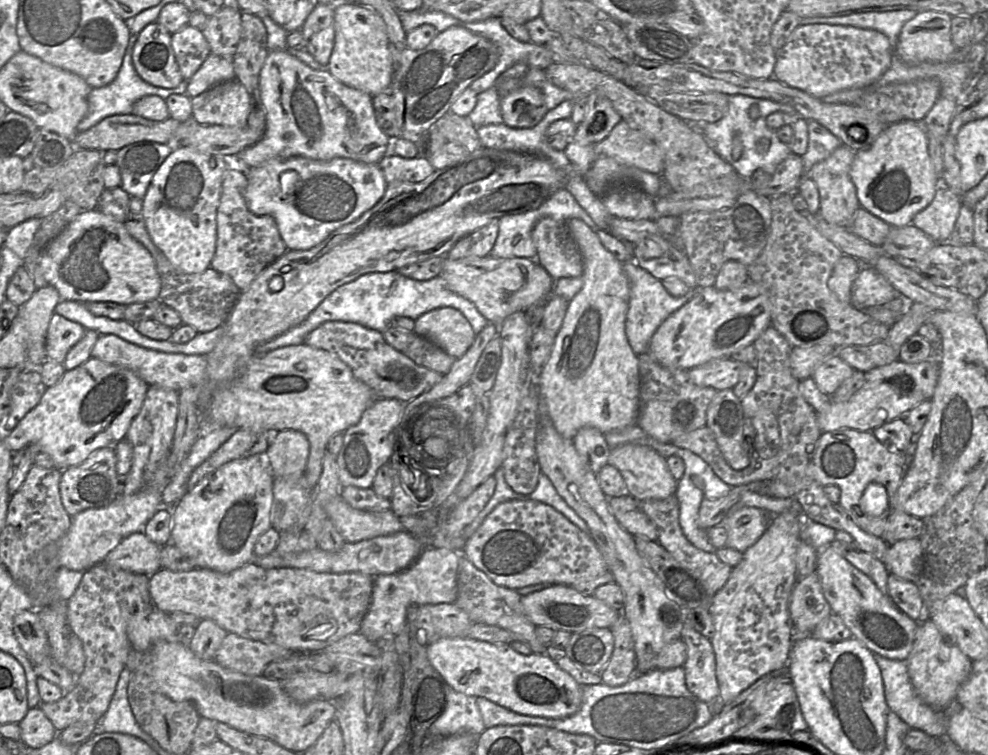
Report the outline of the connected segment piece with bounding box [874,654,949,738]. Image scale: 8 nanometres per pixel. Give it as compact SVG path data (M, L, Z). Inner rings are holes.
M877 654L874 657L881 672L889 710L897 714L910 729L921 730L933 738L945 738L949 717L943 711L929 707L919 698L910 680L906 662L891 660Z

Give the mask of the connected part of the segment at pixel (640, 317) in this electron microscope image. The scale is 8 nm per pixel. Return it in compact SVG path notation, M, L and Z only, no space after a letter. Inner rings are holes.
M635 261L623 263L623 270L629 281L629 306L626 315L625 332L628 342L636 355L648 352L653 334L659 326L675 311L691 300L699 288L691 288L684 296L674 297L664 288L662 281L647 270L639 267Z

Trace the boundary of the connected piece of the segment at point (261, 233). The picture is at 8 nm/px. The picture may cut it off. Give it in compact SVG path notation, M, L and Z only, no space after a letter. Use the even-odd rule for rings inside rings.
M229 164L216 212L217 240L210 263L212 269L228 275L241 292L250 286L264 268L287 251L275 220L269 215L256 215L250 211L245 199L247 184L246 174L238 170L238 165Z

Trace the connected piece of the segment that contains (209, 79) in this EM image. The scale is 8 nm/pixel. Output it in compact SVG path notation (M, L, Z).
M210 53L188 82L186 95L195 97L221 82L236 79L233 58Z

